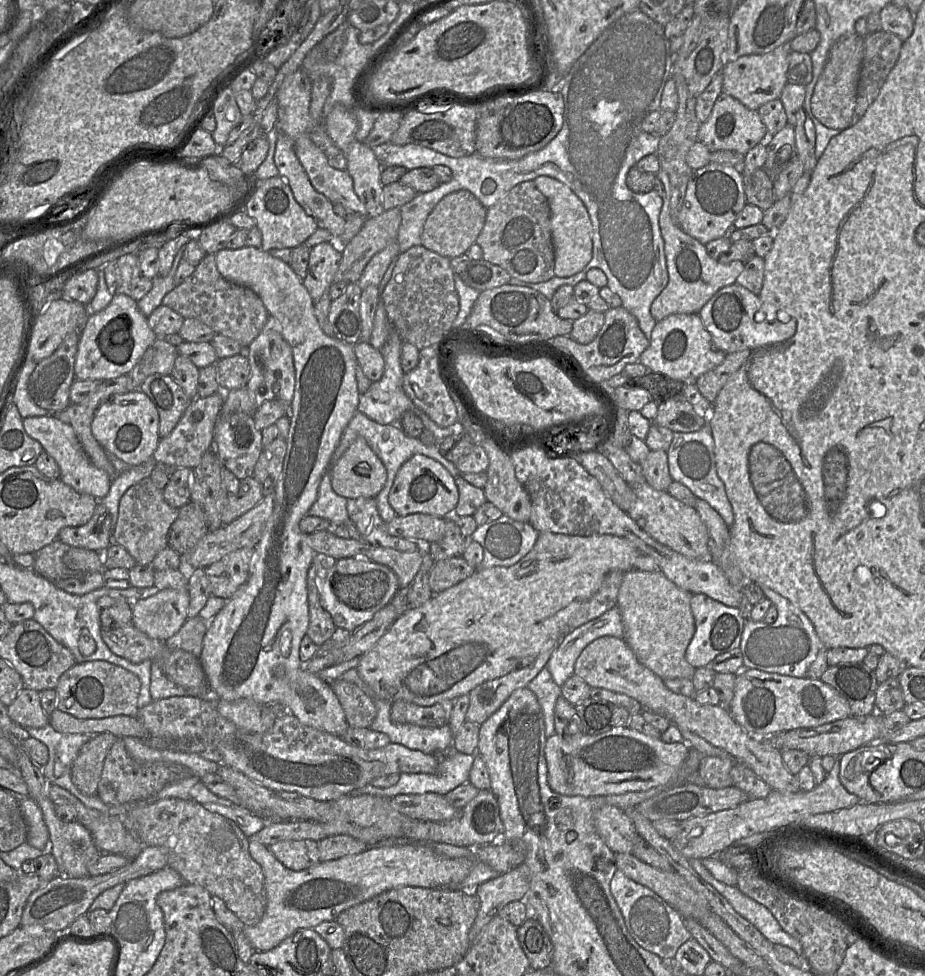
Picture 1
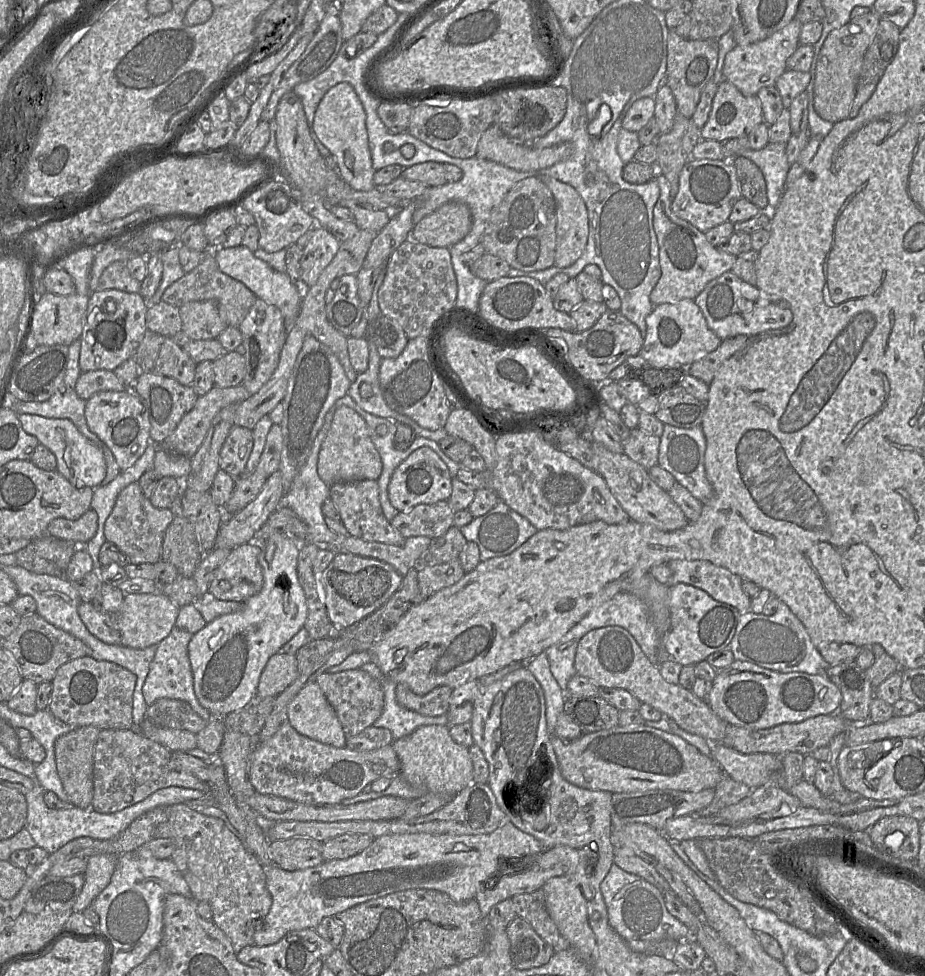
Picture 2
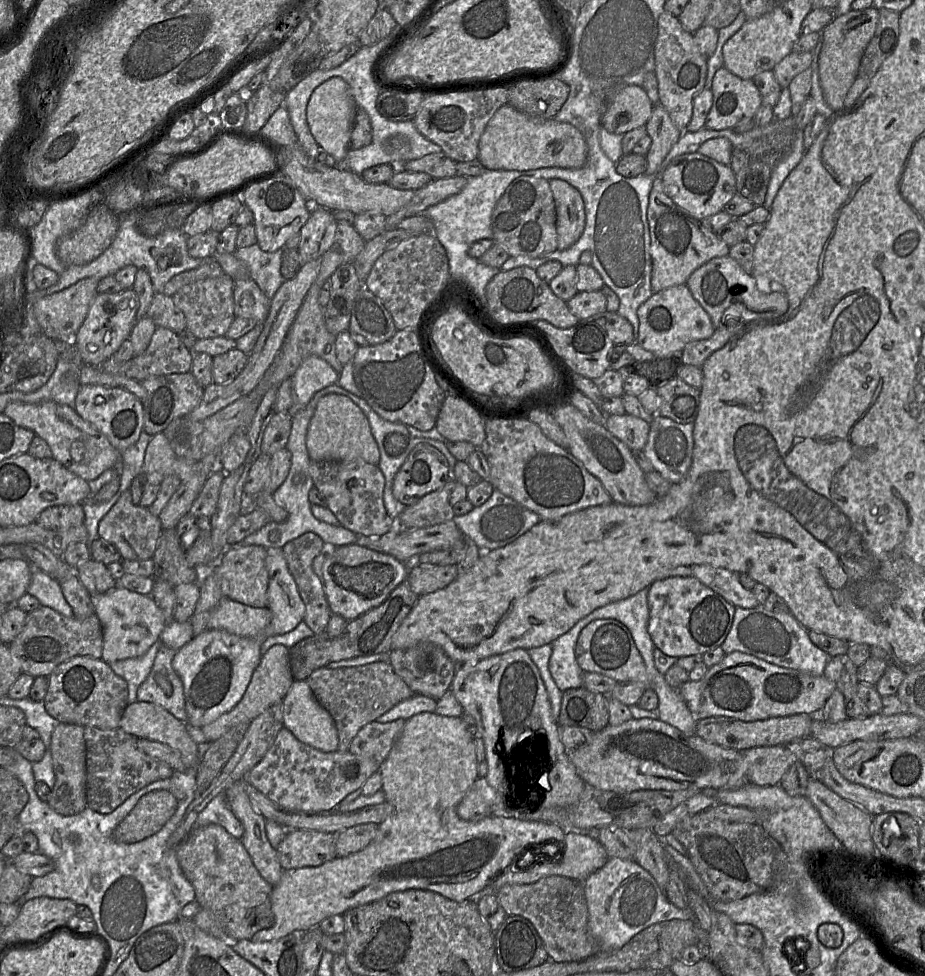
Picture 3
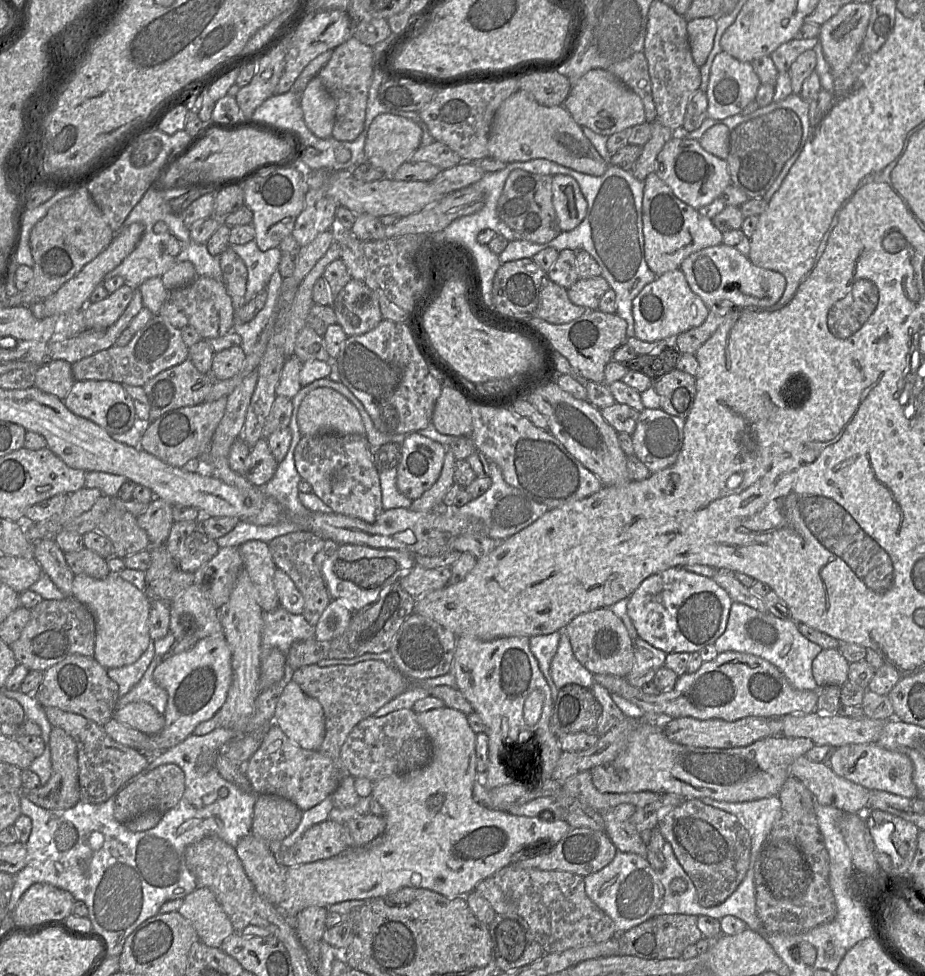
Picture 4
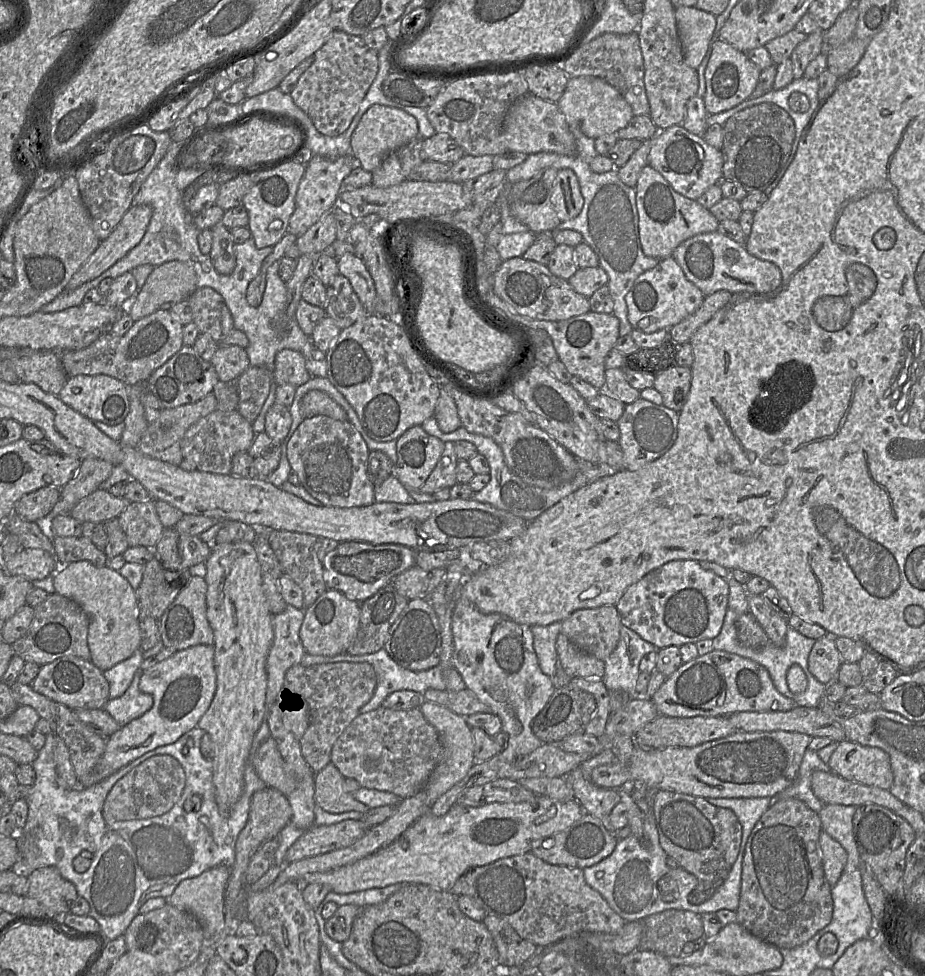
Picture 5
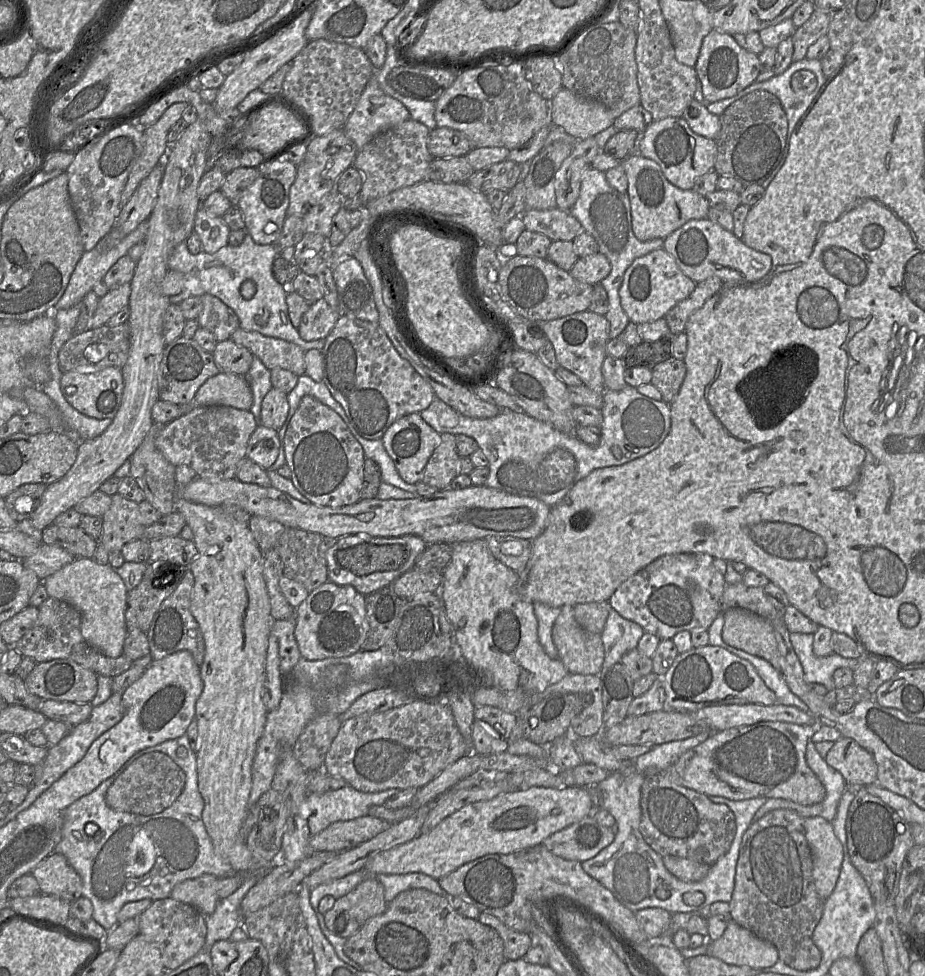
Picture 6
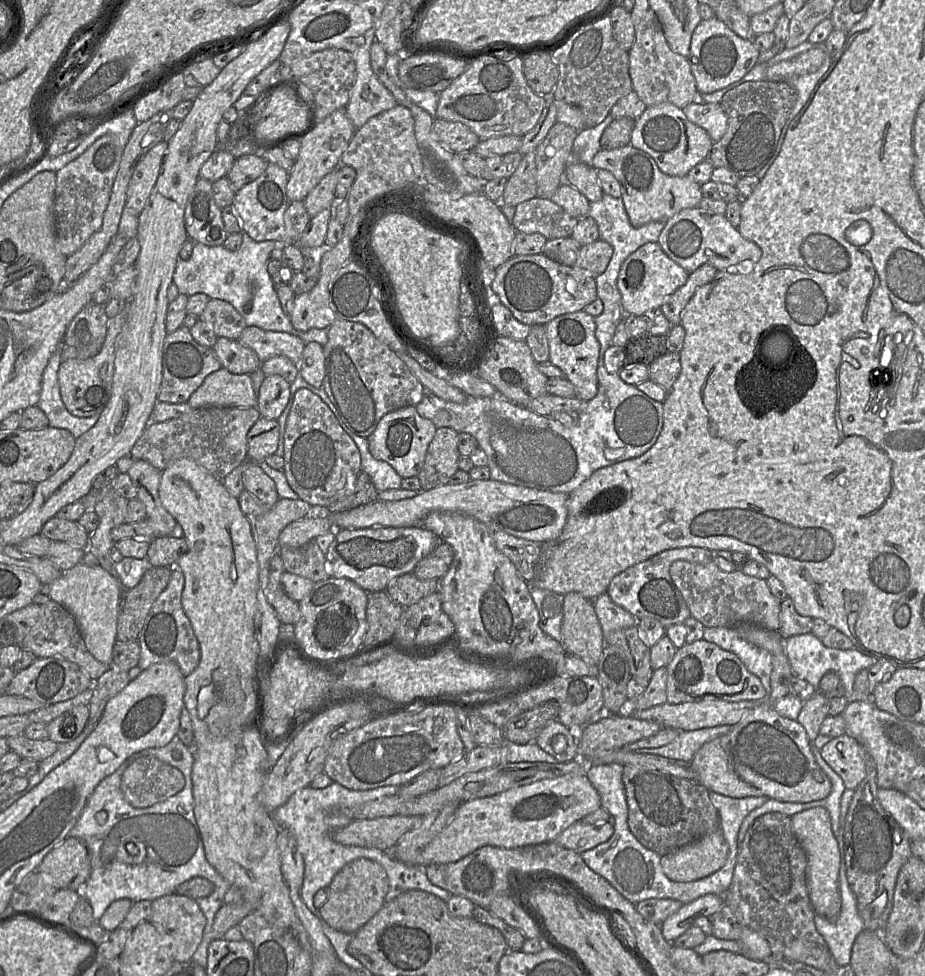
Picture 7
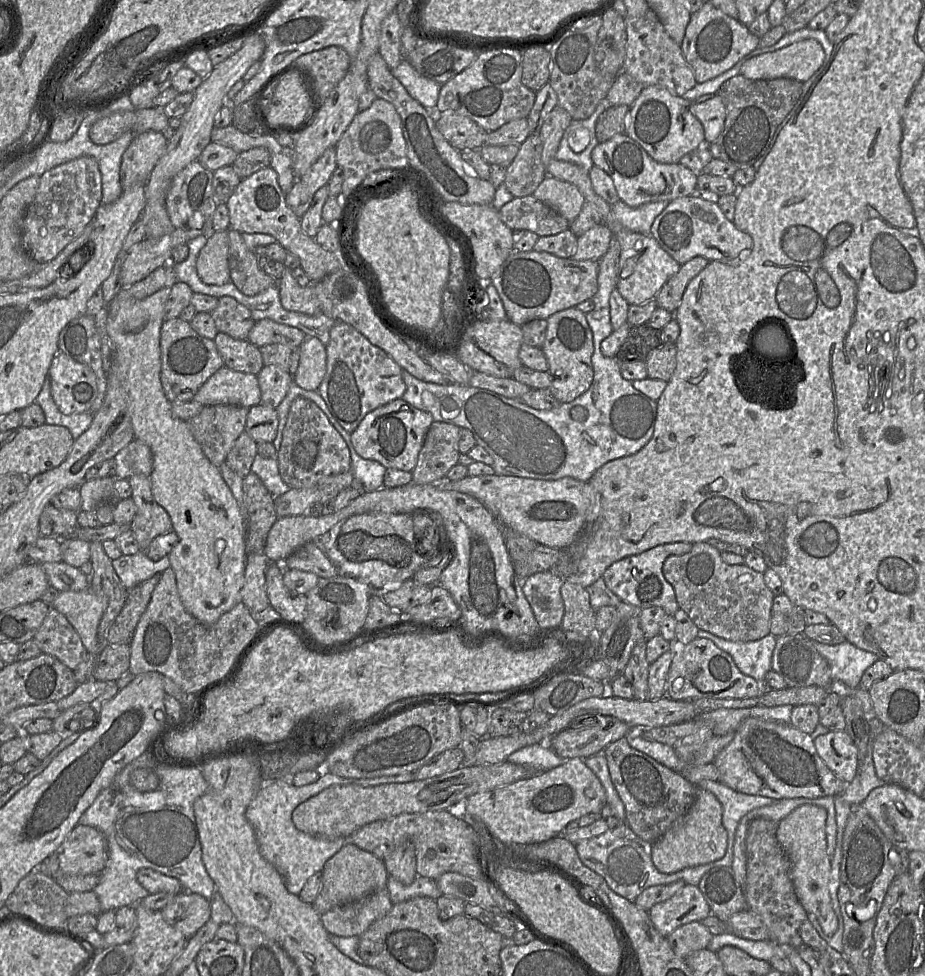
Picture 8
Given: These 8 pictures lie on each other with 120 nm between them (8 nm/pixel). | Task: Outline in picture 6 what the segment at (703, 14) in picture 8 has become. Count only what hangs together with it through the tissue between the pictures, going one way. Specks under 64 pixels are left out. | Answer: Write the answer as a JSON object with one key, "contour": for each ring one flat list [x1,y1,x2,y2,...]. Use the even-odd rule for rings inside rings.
{"contour":[[713,29,703,39,695,70,702,85,704,99,713,103,731,98,756,82,762,65,758,55,742,48,732,35]]}

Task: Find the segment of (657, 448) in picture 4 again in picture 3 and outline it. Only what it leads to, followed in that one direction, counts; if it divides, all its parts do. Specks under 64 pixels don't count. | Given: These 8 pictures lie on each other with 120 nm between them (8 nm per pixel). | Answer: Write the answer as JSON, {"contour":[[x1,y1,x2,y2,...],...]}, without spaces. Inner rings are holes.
{"contour":[[655,414,650,423,642,451,655,471,671,484,682,481,692,464,693,429,694,423,677,423,660,414]]}

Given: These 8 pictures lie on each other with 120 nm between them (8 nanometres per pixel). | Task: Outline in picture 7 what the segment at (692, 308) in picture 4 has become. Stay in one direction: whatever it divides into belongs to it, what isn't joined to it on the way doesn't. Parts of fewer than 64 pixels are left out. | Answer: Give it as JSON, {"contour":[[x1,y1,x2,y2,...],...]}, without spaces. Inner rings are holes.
{"contour":[[649,242,630,254,622,263,617,286,628,314,643,315,660,311,663,302,683,286,689,273,670,259,658,242]]}

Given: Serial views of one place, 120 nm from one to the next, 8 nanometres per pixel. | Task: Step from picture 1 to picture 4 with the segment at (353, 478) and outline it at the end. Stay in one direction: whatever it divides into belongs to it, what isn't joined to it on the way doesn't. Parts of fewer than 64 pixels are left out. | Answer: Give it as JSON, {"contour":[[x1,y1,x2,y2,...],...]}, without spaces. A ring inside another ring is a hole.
{"contour":[[328,387,316,388,304,397,298,410,298,425,302,436,365,435,362,417,355,405]]}

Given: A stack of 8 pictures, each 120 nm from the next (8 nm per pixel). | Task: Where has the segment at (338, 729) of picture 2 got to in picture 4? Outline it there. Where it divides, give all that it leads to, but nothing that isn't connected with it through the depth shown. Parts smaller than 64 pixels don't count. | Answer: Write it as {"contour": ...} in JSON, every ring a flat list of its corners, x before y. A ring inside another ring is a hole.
{"contour":[[292,680,285,686,278,699,274,723,294,744,305,750,318,751,323,742,323,708]]}

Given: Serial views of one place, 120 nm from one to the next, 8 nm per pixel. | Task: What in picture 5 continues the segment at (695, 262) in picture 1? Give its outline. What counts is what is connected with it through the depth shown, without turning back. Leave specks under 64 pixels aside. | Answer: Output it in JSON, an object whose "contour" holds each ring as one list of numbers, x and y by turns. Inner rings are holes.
{"contour":[[650,165,642,169,635,189,639,238,642,251,646,256,660,261,672,256,674,250,685,240,699,234,717,231,719,221,708,209,696,200,676,192]]}

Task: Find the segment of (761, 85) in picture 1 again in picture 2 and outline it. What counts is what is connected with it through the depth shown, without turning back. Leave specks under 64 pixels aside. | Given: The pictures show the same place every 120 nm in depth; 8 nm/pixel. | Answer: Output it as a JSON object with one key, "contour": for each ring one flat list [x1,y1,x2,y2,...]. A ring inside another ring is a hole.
{"contour":[[794,18,782,29,764,40,747,45,737,44,725,57,724,79,732,83,746,96,757,95,761,88,774,86,778,77,787,70,787,59,800,45,799,35,802,25,801,22]]}

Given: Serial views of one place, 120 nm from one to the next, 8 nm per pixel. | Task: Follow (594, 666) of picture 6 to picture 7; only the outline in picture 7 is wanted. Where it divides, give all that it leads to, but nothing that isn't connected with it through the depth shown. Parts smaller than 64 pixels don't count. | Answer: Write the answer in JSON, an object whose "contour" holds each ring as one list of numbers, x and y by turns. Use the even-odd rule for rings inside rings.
{"contour":[[577,592,564,595,561,641,564,650,588,665,597,665,604,647,593,600]]}

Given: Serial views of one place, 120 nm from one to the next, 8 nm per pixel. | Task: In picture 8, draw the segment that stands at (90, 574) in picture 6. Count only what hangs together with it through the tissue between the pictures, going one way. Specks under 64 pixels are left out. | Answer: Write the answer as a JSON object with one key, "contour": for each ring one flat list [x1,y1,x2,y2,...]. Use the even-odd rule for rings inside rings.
{"contour":[[88,588,60,592,51,607,68,619,88,653,98,655,103,645,99,642,97,631,105,611,105,601]]}

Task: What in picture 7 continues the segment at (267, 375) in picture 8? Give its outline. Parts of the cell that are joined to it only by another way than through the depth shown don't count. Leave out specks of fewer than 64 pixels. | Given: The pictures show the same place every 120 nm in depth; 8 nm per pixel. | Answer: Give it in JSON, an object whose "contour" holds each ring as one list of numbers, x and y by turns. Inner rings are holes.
{"contour":[[267,375,264,378,256,406,261,417,278,420,288,403,290,385,279,375]]}

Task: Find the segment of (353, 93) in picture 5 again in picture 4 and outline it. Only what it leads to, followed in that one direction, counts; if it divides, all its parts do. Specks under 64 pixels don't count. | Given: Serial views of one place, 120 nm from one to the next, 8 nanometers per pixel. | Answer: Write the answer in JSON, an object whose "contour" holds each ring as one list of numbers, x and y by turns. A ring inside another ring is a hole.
{"contour":[[355,36,335,48,329,62,321,69,320,78,336,101,336,117,332,137,338,141,355,141,364,129,368,93,375,67,373,47,363,44]]}

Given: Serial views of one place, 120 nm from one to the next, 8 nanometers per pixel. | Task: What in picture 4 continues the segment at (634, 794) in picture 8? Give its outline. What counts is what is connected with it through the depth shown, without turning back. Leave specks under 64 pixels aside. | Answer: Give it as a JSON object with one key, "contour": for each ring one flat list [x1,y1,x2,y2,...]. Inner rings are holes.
{"contour":[[686,799,661,819,657,828,694,883,700,906,720,905,745,878,750,864,751,838,733,814,706,805,700,799]]}

